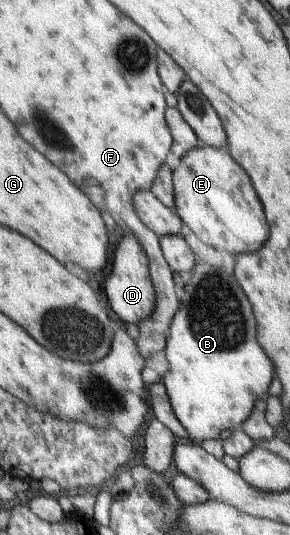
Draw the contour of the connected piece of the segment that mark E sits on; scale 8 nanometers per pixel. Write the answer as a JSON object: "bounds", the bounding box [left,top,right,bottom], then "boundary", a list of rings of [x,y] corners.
{"bounds":[173,145,270,253],"boundary":[[[206,145],[190,150],[180,159],[173,178],[177,213],[204,244],[230,253],[252,253],[268,241],[270,225],[266,221],[264,227],[262,201],[248,173],[230,153]]]}

